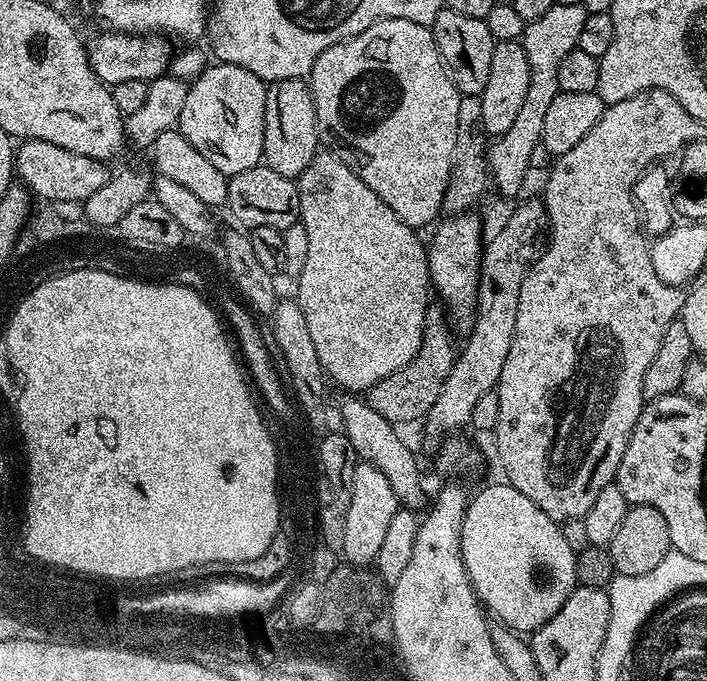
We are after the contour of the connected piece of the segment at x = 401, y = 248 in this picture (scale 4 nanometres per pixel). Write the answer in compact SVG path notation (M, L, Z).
M317 151L310 166L306 166L304 173L298 177L298 183L300 185L299 223L303 224L306 230L306 239L310 243L308 253L306 253L306 266L298 278L297 284L300 285L297 286L294 296L300 305L302 314L306 314L306 326L310 330L314 350L318 350L318 362L322 362L325 377L331 383L333 380L338 387L345 388L345 393L360 392L360 394L364 394L375 384L382 382L382 378L394 374L394 370L402 370L402 366L406 366L406 362L415 358L422 346L424 319L430 307L430 301L428 301L428 292L430 296L428 250L425 241L423 239L420 241L416 237L419 236L417 229L406 226L406 222L402 222L402 218L398 218L398 214L394 214L394 210L390 210L390 206L386 206L386 202L382 202L382 198L378 198L378 194L374 194L374 190L370 190L370 186L366 186L366 182L362 182L362 178L358 178L358 174L354 174L354 170L349 164L345 160L338 159L333 152Z

